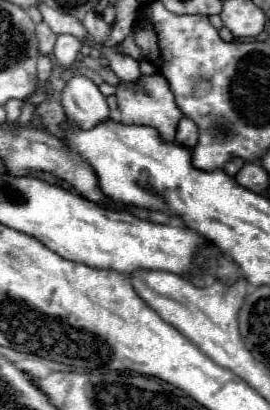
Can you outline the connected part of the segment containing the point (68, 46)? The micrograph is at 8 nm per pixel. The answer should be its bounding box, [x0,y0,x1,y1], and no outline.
[54,35,82,69]

